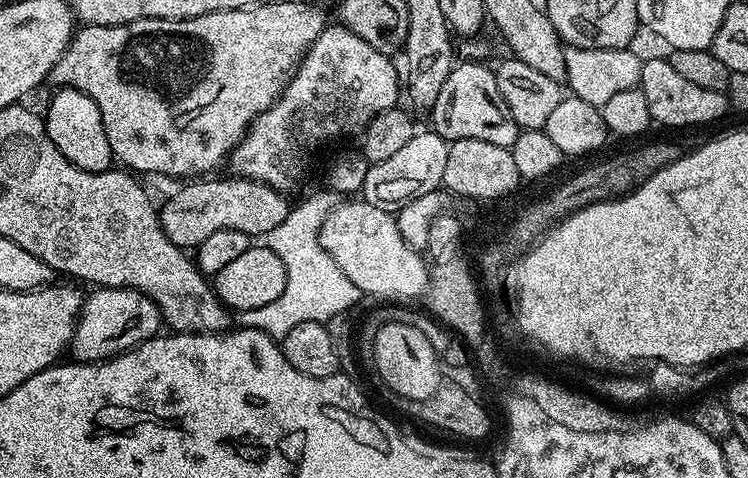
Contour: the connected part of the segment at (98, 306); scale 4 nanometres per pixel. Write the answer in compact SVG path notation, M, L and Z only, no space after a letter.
M102 288L89 291L84 297L80 321L70 345L71 359L76 362L99 362L129 352L145 344L162 328L162 317L156 303L137 288Z

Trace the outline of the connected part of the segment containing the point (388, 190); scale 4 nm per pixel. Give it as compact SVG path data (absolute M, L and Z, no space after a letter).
M417 131L416 136L404 143L393 156L368 165L362 189L364 203L392 210L401 204L410 203L414 198L422 198L422 194L437 191L444 183L442 170L446 170L448 146L449 141L443 140L437 132Z

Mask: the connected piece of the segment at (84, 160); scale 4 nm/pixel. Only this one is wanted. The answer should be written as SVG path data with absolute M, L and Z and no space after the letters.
M61 87L53 94L43 118L50 142L54 142L54 146L58 146L58 150L74 162L74 166L87 172L106 172L113 167L114 157L110 150L110 138L106 138L106 126L102 126L102 114L89 96L76 88Z

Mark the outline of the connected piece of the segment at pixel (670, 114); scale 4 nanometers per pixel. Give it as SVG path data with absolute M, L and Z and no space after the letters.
M667 58L661 60L645 59L640 66L640 83L642 94L650 105L650 114L657 125L665 124L668 128L692 128L695 124L712 124L730 112L727 95L724 92L705 90L704 87L689 82L683 74L678 74L670 66Z

